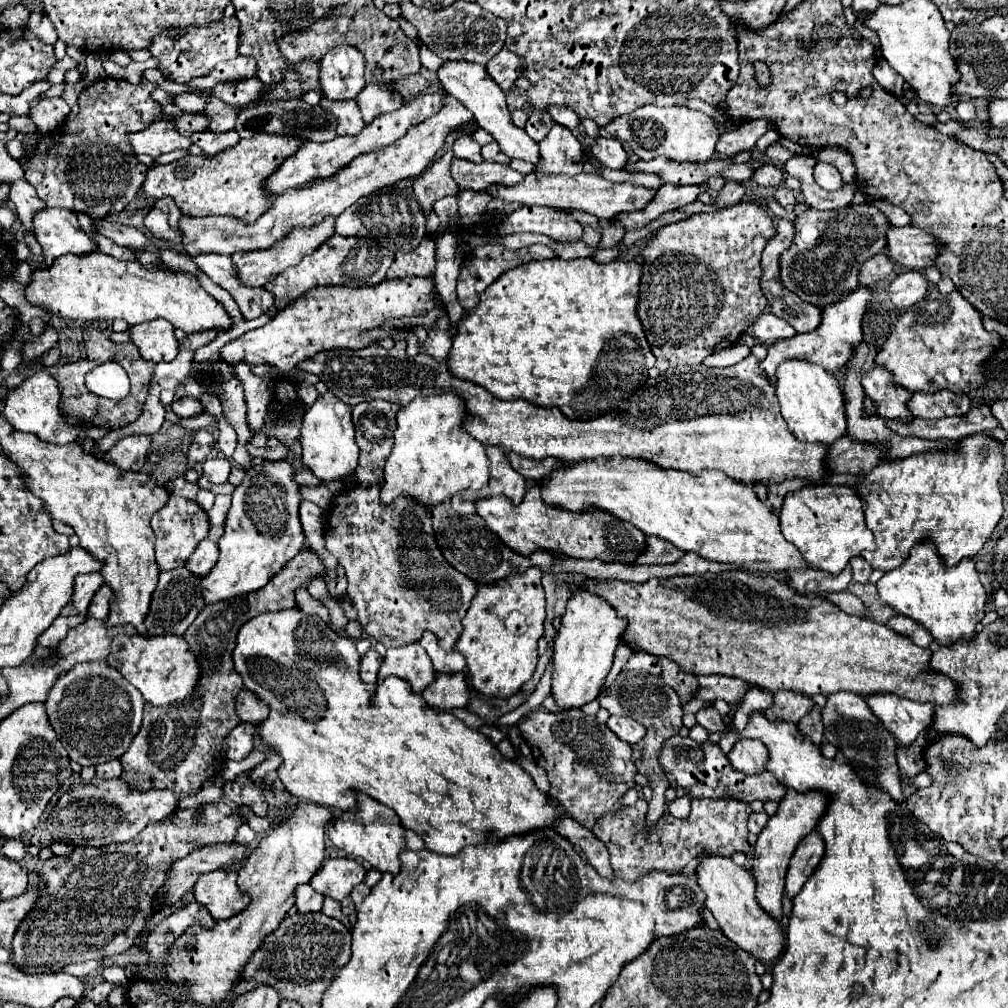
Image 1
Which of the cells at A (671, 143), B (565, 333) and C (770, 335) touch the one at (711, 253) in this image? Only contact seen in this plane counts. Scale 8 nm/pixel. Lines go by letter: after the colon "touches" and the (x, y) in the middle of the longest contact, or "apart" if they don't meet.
A: apart
B: touches (640, 318)
C: touches (755, 321)

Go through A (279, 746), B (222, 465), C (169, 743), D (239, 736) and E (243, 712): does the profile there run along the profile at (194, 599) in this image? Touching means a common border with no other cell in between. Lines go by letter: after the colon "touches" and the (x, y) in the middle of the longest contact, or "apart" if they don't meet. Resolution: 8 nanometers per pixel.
A: apart
B: apart
C: touches (192, 620)
D: apart
E: apart

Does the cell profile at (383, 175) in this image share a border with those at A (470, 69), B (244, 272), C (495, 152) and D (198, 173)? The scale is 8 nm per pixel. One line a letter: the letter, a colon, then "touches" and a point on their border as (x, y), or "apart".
A: touches (462, 105)
B: touches (284, 237)
C: apart
D: touches (232, 215)

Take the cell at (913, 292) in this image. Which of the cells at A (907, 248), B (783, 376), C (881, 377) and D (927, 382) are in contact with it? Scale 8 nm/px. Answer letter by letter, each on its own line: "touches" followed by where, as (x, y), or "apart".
A: touches (912, 269)
B: apart
C: apart
D: touches (918, 301)

